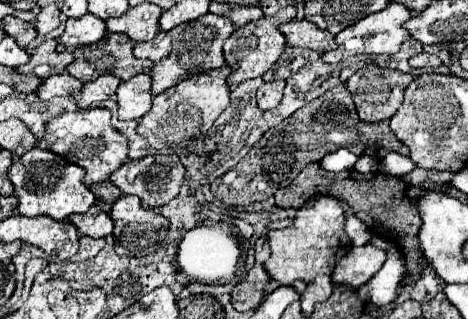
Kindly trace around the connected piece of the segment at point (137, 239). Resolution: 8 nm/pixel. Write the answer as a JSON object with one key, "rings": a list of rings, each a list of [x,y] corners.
{"rings":[[[121,196],[109,212],[115,228],[115,252],[141,256],[155,252],[167,236],[169,222],[155,210],[143,210],[137,196]]]}

